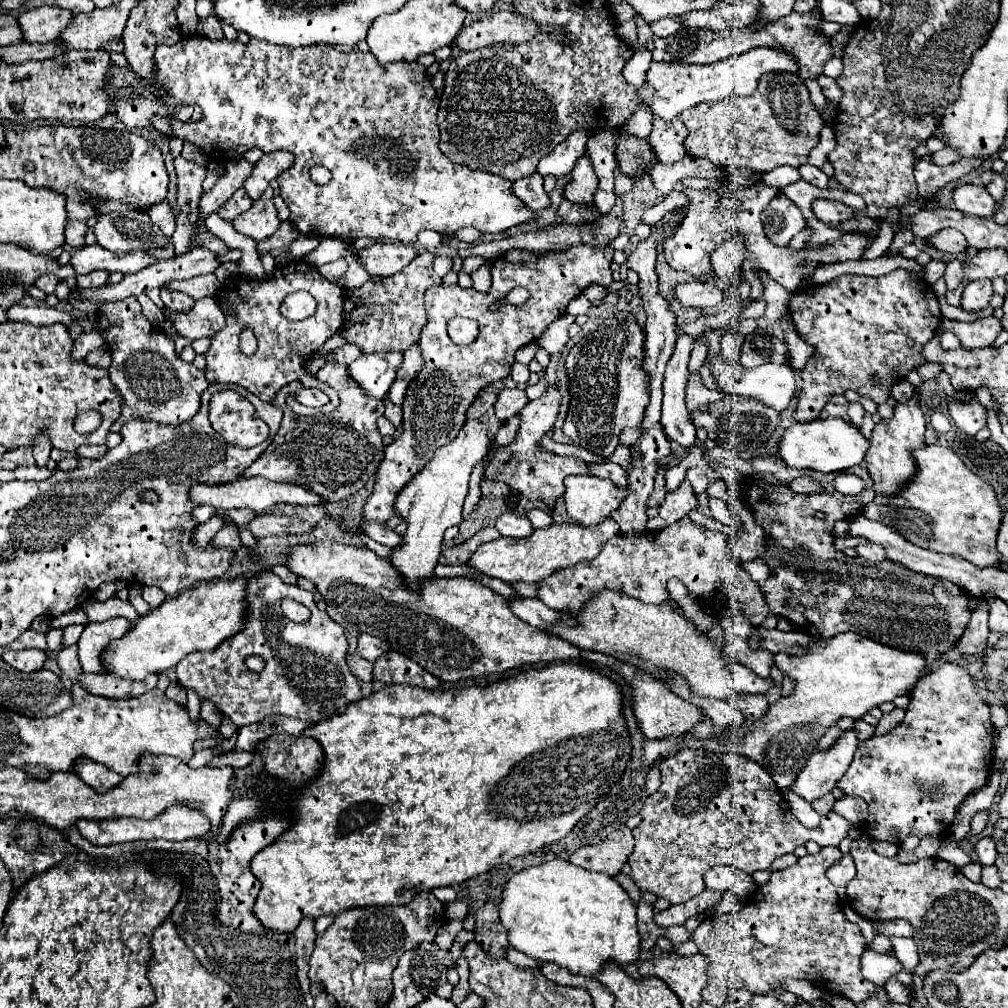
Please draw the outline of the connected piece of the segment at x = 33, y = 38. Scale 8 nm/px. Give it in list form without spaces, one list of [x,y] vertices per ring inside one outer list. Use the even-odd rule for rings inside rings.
[[[39,7],[17,17],[25,43],[49,43],[71,21],[71,13],[57,7]]]

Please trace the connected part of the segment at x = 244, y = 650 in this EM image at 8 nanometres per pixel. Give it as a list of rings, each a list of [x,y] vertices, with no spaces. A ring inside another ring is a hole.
[[[267,571],[267,573],[251,577],[251,581],[247,585],[247,593],[249,593],[247,601],[251,603],[251,609],[249,609],[245,629],[241,633],[237,633],[235,637],[223,641],[219,645],[219,649],[213,653],[197,651],[197,653],[191,653],[185,659],[181,659],[179,665],[175,667],[177,681],[181,687],[193,689],[201,701],[203,699],[211,701],[237,727],[259,723],[269,715],[287,715],[287,717],[297,717],[297,719],[309,721],[309,723],[319,723],[321,719],[327,719],[327,717],[333,717],[335,713],[345,711],[345,707],[349,703],[359,701],[363,697],[361,685],[347,665],[349,643],[345,637],[345,629],[339,623],[335,623],[325,611],[317,609],[313,595],[309,591],[305,591],[297,585],[285,585],[277,575]],[[285,597],[291,597],[295,601],[301,601],[303,605],[307,605],[311,609],[311,619],[307,623],[293,623],[293,621],[285,619],[285,615],[281,611],[281,601]],[[249,655],[259,655],[265,659],[265,667],[259,673],[247,669],[245,659]]]

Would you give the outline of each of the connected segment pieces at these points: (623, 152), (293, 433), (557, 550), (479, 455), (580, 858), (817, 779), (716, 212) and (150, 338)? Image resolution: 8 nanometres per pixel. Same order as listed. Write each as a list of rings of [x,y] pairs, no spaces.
[[[621,133],[619,139],[615,141],[615,159],[619,171],[629,175],[633,181],[645,179],[647,177],[645,169],[649,169],[657,161],[649,141],[629,133]]]
[[[327,363],[317,371],[319,381],[333,387],[339,393],[341,405],[325,417],[299,417],[295,415],[283,395],[283,389],[271,401],[275,407],[283,411],[281,427],[273,439],[273,443],[265,449],[265,453],[243,473],[243,477],[265,477],[269,481],[297,481],[321,497],[327,497],[329,503],[345,501],[353,497],[365,483],[375,475],[379,463],[383,461],[383,437],[377,431],[377,419],[383,415],[383,401],[373,401],[365,397],[357,385],[347,385],[349,377],[345,377],[345,365]]]
[[[609,517],[603,523],[581,527],[575,523],[553,523],[545,529],[535,529],[533,537],[527,539],[513,539],[513,537],[499,537],[497,541],[481,545],[471,559],[467,561],[469,567],[477,569],[481,575],[497,577],[507,583],[525,581],[525,583],[539,583],[541,579],[553,575],[559,569],[567,569],[577,565],[579,561],[591,561],[603,547],[605,541],[619,533],[617,523]]]
[[[467,419],[457,439],[439,447],[433,459],[399,491],[395,499],[397,515],[407,521],[407,529],[401,535],[401,545],[391,549],[389,563],[401,575],[407,589],[417,593],[421,591],[421,581],[429,581],[435,577],[433,569],[437,565],[441,553],[441,541],[447,527],[459,525],[463,521],[463,501],[467,497],[467,483],[475,463],[483,459],[489,449],[487,429],[479,419]]]
[[[621,827],[601,843],[585,845],[575,853],[571,853],[569,863],[587,871],[601,871],[615,877],[621,871],[621,867],[627,863],[627,857],[633,851],[633,845],[635,841],[633,841],[631,829]]]
[[[855,729],[845,731],[843,737],[837,739],[837,745],[831,745],[829,749],[815,751],[805,765],[805,769],[799,773],[799,777],[793,783],[793,791],[807,801],[815,801],[835,787],[835,783],[841,779],[841,775],[849,769],[853,755],[857,751],[859,739]]]
[[[727,183],[725,191],[735,193],[735,197],[741,201],[739,209],[735,209],[735,211],[723,209],[719,205],[719,193],[715,189],[703,189],[703,191],[685,189],[683,191],[689,199],[687,215],[681,221],[677,233],[663,243],[663,255],[665,255],[665,261],[669,263],[671,269],[685,271],[685,273],[689,273],[697,279],[707,279],[709,275],[715,275],[713,265],[711,265],[711,253],[717,249],[717,245],[721,245],[727,239],[733,239],[735,235],[741,235],[743,243],[745,243],[745,255],[751,257],[751,261],[753,261],[753,271],[757,275],[763,271],[773,281],[783,285],[785,289],[795,291],[797,283],[811,277],[815,267],[819,267],[819,263],[821,265],[831,265],[831,263],[845,263],[845,261],[861,259],[865,249],[869,247],[869,241],[867,241],[865,233],[857,233],[857,231],[847,233],[847,235],[839,237],[837,241],[827,243],[819,249],[803,247],[799,251],[793,251],[793,249],[789,249],[789,245],[779,247],[779,245],[771,243],[767,239],[767,235],[763,231],[763,225],[761,225],[761,217],[759,217],[761,209],[767,207],[767,203],[779,193],[779,189],[769,187],[765,183],[755,183],[755,185],[749,185],[749,187],[743,187],[743,185],[737,185],[737,183]]]
[[[135,297],[103,303],[97,311],[97,323],[111,351],[109,379],[123,399],[121,415],[111,425],[111,431],[119,431],[129,417],[145,417],[163,425],[181,425],[197,413],[199,397],[203,389],[209,387],[205,373],[193,363],[175,357],[173,341],[157,327],[151,327]]]

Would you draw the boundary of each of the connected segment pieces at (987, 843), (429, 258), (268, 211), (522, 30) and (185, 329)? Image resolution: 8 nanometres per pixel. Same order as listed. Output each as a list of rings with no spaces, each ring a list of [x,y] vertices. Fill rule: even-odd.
[[[987,835],[983,839],[979,839],[975,843],[975,855],[977,855],[977,861],[981,865],[993,865],[995,863],[995,857],[997,857],[997,849],[995,849],[995,841]]]
[[[429,251],[417,255],[403,271],[391,277],[369,277],[369,281],[357,289],[345,291],[355,303],[353,311],[343,311],[343,325],[337,333],[347,341],[359,347],[361,353],[405,353],[411,345],[419,341],[421,329],[427,325],[423,293],[431,285],[439,285],[441,277],[433,271],[433,255]]]
[[[269,187],[261,199],[257,199],[249,211],[241,213],[235,221],[233,227],[241,233],[247,235],[255,241],[263,241],[267,237],[271,237],[277,227],[279,227],[279,217],[277,217],[277,209],[273,205],[273,189]]]
[[[499,11],[485,15],[469,27],[463,27],[451,45],[457,45],[463,51],[475,51],[491,43],[529,41],[535,31],[537,25],[533,25],[531,19],[525,19],[513,11]]]
[[[203,297],[195,301],[195,307],[189,313],[183,313],[181,317],[173,313],[169,313],[169,317],[177,327],[177,331],[189,341],[195,341],[201,337],[213,337],[217,331],[225,327],[225,315],[215,305],[213,297]]]

